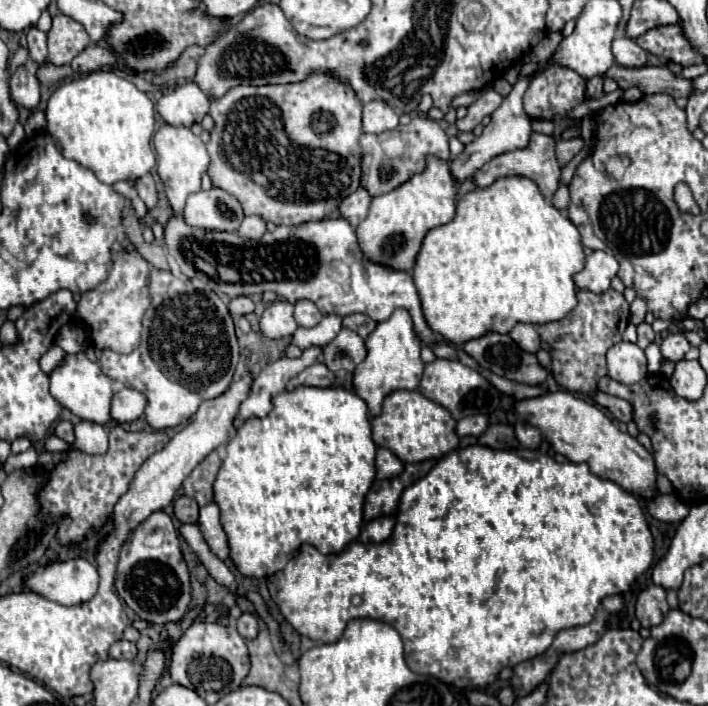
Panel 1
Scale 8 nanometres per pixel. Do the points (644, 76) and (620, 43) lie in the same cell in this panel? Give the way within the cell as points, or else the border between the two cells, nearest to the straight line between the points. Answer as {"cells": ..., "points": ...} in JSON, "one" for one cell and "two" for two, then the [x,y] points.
{"cells":"two","points":[[616,63],[619,64],[619,66],[629,68],[645,67],[649,64]]}

